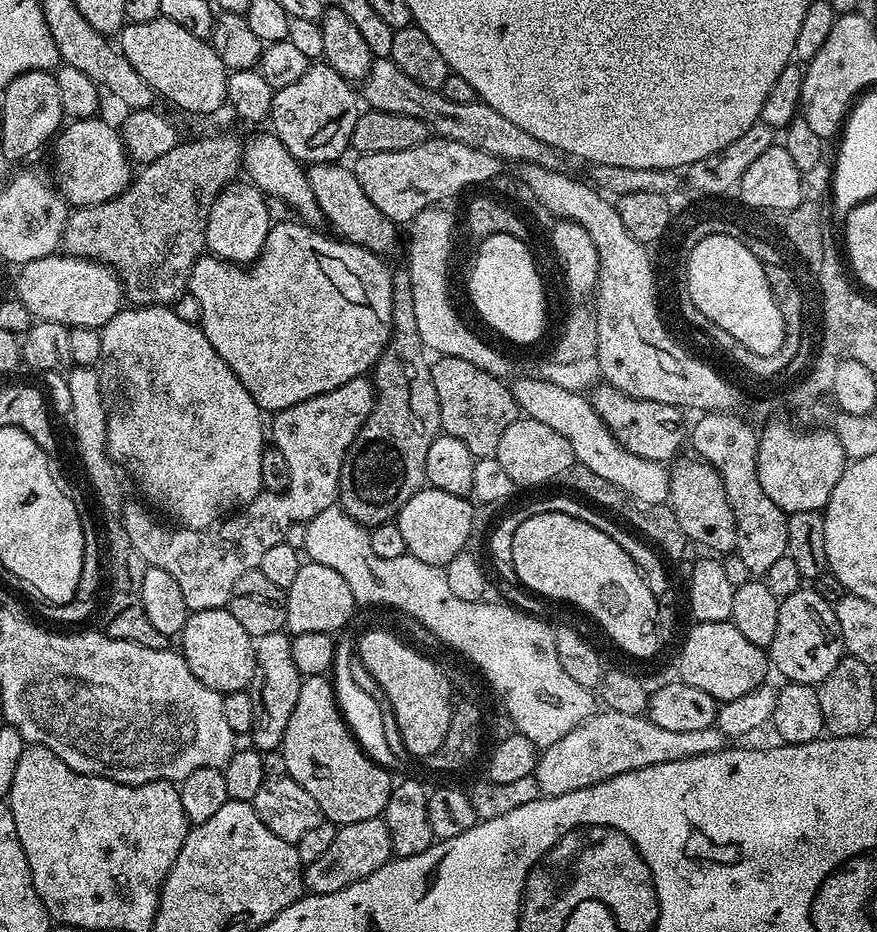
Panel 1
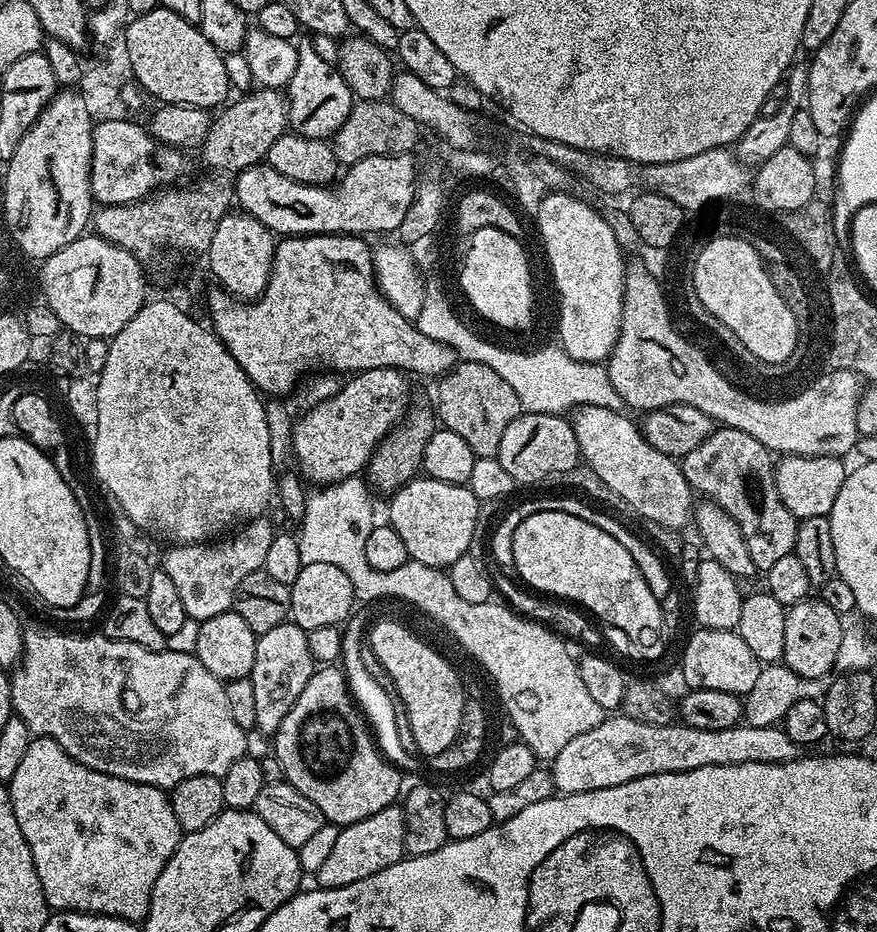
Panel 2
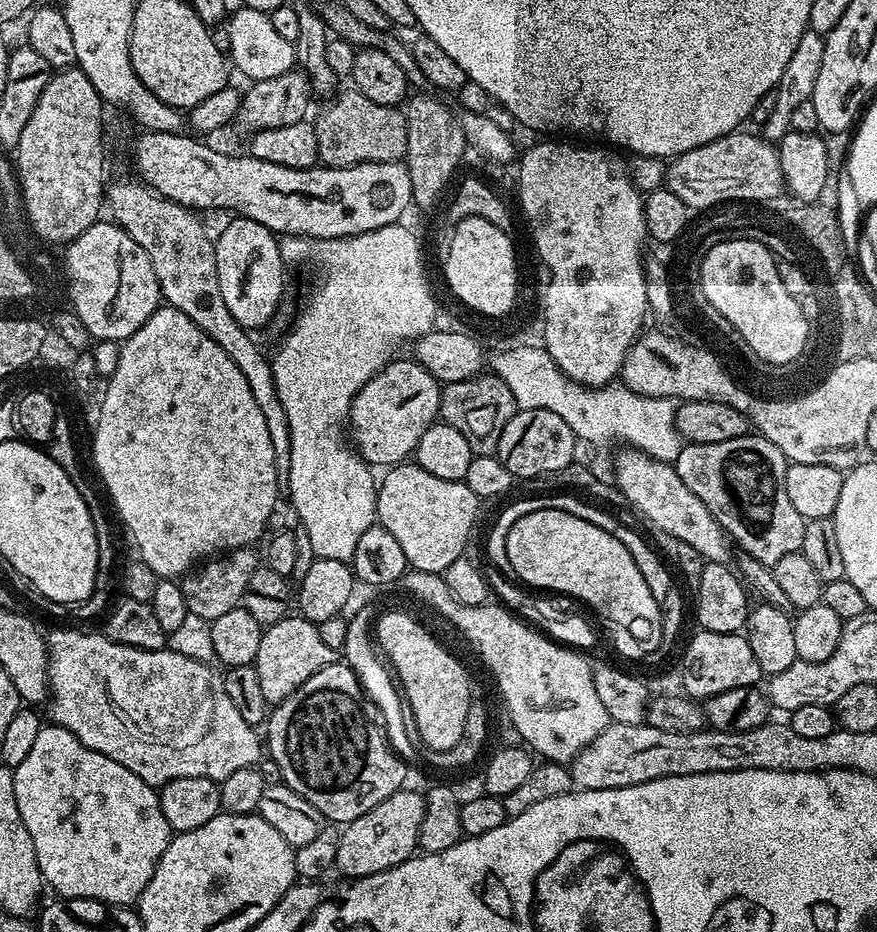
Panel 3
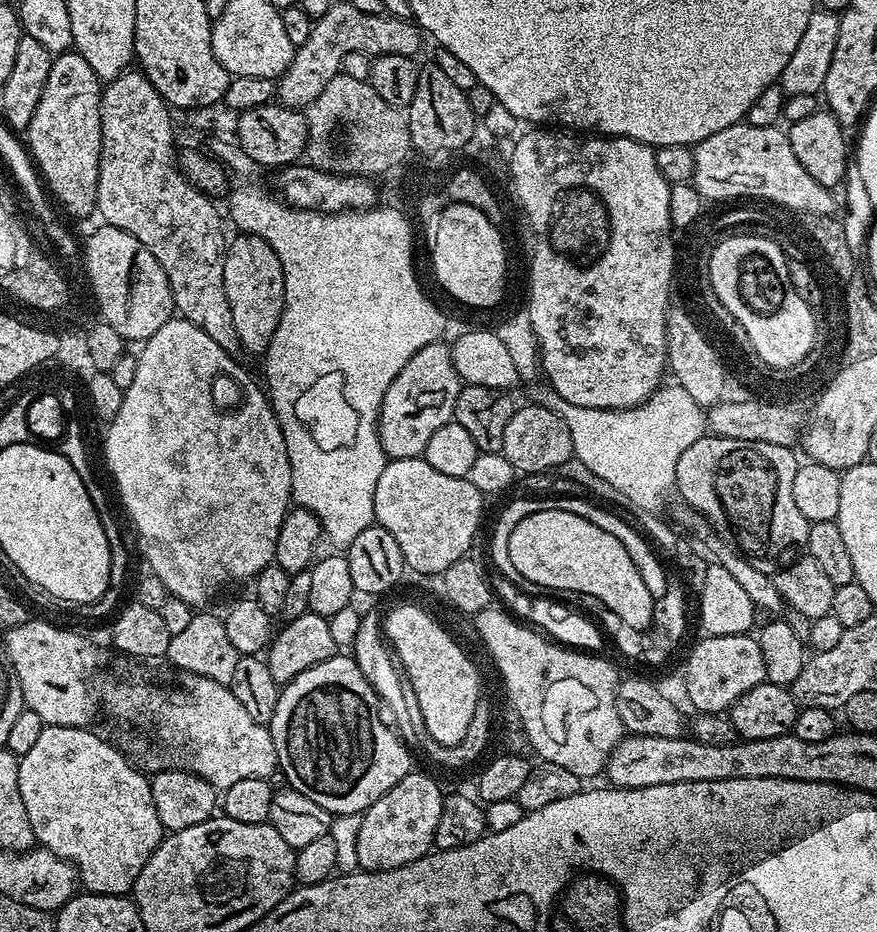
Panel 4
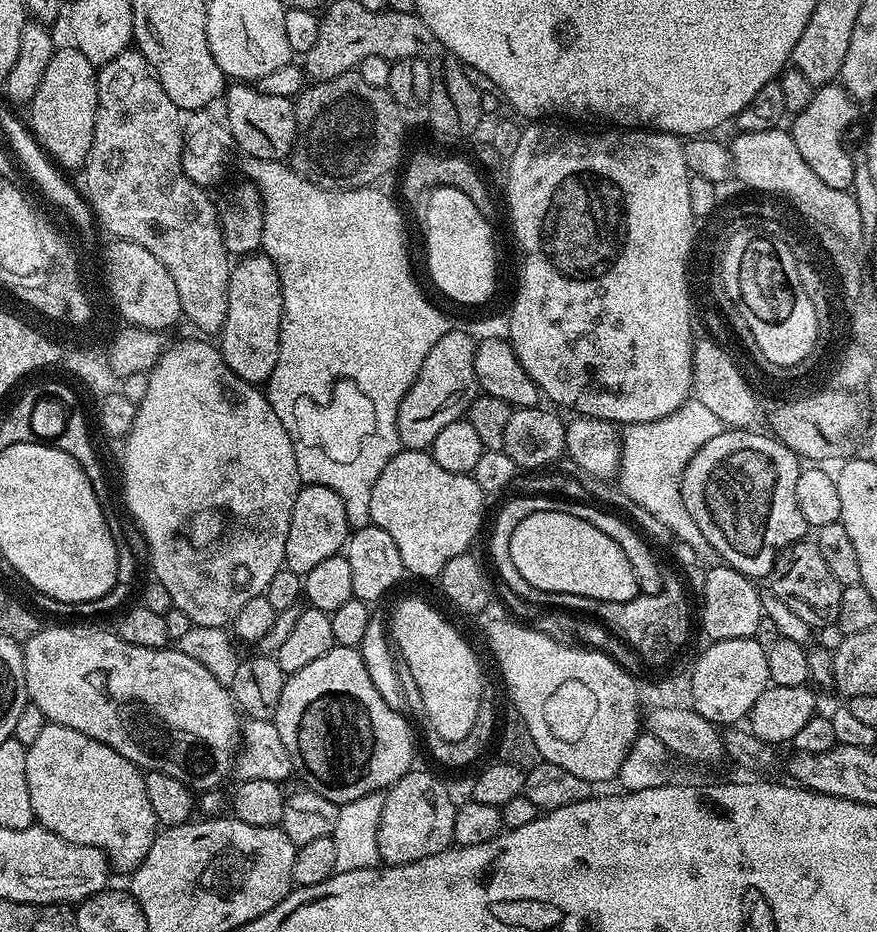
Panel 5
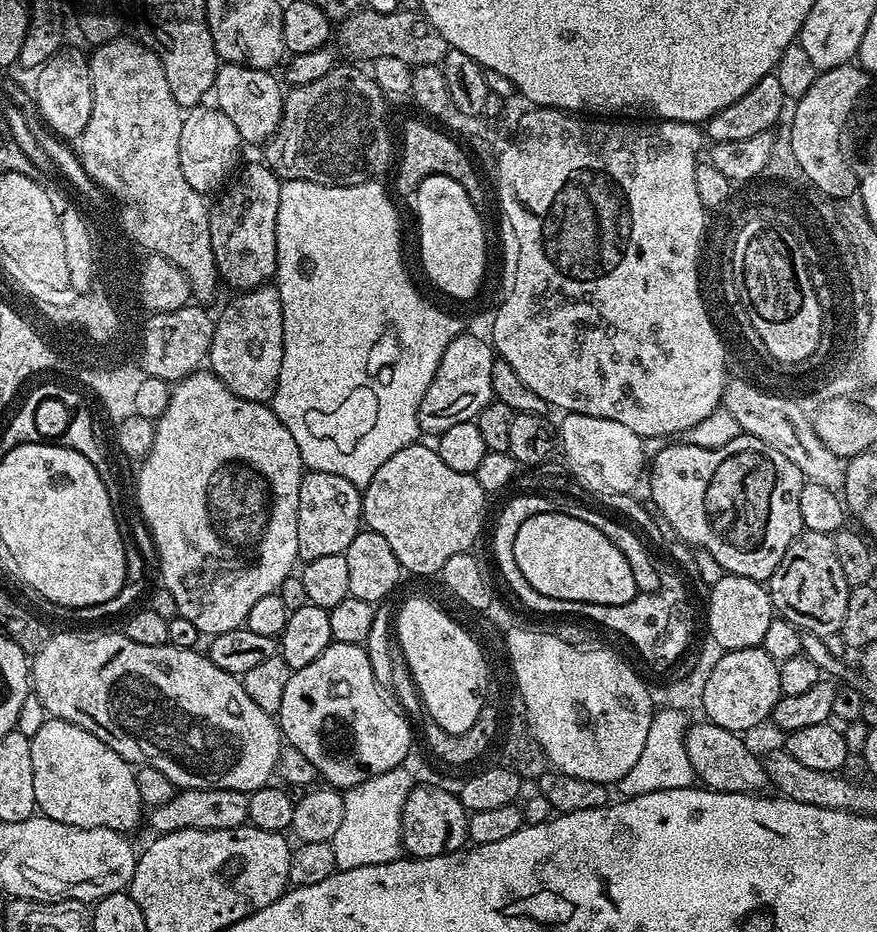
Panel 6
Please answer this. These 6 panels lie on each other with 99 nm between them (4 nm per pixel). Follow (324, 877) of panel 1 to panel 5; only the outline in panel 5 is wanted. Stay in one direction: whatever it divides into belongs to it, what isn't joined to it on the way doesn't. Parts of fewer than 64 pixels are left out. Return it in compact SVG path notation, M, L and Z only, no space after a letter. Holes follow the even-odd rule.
M407 772L383 793L381 822L377 830L380 860L385 865L409 864L444 852L454 844L454 818L458 807L448 788L432 772Z

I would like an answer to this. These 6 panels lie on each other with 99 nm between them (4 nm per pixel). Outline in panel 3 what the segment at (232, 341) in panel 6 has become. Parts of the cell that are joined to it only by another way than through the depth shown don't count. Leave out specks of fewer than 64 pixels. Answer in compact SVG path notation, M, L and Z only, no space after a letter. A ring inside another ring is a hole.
M236 216L220 232L220 237L215 237L216 265L218 266L218 287L222 289L222 299L230 314L234 314L234 322L243 328L257 330L264 328L276 316L280 308L280 299L284 296L284 271L286 265L280 253L280 240L277 233L271 232L266 226L254 222L245 216Z

